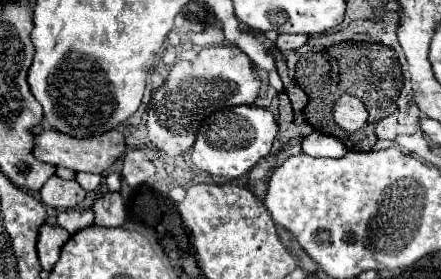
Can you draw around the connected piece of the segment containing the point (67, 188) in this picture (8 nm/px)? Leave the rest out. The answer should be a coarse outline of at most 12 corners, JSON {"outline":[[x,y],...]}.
{"outline":[[52,175],[40,189],[42,201],[72,209],[86,191],[76,181]]}

